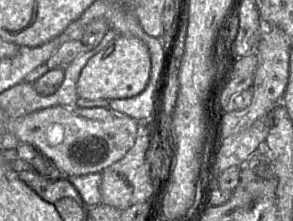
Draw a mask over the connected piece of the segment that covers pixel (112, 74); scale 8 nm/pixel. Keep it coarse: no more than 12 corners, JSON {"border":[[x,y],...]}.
{"border":[[130,35],[87,62],[77,81],[86,100],[125,99],[144,90],[145,43]]}

